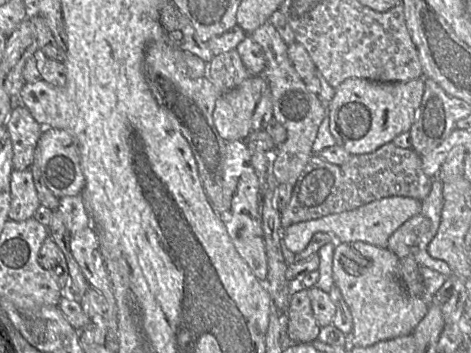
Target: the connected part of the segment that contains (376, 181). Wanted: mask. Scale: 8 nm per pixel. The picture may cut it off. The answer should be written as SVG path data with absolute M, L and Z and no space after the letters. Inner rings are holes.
M392 142L370 153L352 155L341 165L314 154L294 181L288 205L280 211L283 229L297 222L353 210L388 196L425 199L435 178L424 172L421 157L413 148L401 148Z

